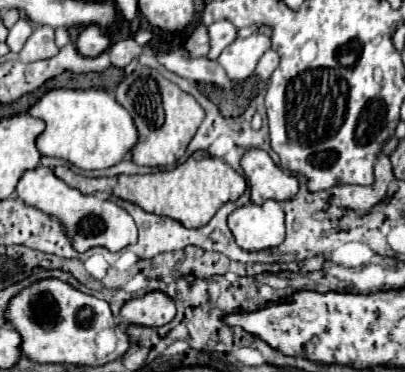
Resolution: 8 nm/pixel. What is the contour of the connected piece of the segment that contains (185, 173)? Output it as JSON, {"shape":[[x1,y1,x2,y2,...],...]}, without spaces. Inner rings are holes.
{"shape":[[197,150,183,164,167,172,145,176,117,176,109,180,107,194,137,204,145,212,169,216,185,228,205,226,225,202,235,202,247,190,247,182,227,162,211,156,207,150]]}

